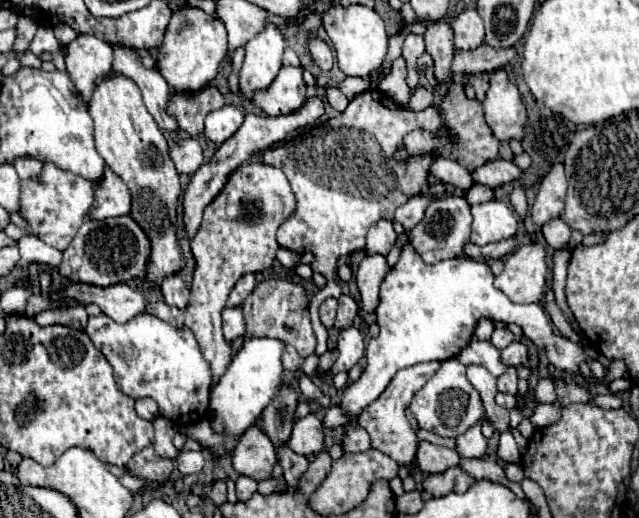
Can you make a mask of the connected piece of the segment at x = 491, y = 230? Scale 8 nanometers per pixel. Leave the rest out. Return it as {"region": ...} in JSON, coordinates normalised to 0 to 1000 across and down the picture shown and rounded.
{"region":[[[781,386],[737,398],[737,413],[737,467],[746,475],[784,467],[790,459],[806,456],[809,448],[809,421],[803,405]]]}

